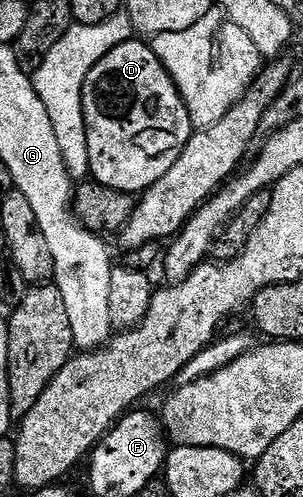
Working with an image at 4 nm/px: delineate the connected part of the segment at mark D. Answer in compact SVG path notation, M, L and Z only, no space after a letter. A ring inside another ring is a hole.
M141 39L127 41L115 47L109 54L103 55L99 59L99 63L87 75L85 86L82 89L83 115L85 116L85 130L87 131L87 155L89 156L89 172L92 180L98 181L101 185L111 187L120 193L131 193L134 195L140 195L155 183L159 183L159 179L163 179L163 175L167 175L167 171L171 171L171 167L175 167L175 159L179 159L183 147L193 138L195 132L191 115L187 111L187 107L183 103L175 83L171 79L167 67L155 55L152 44L145 42L144 45L139 40Z

